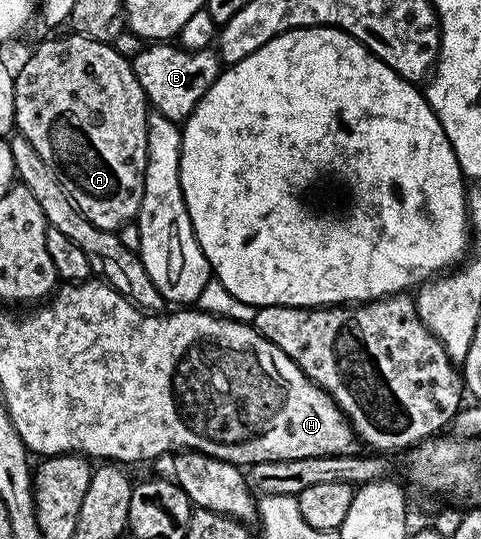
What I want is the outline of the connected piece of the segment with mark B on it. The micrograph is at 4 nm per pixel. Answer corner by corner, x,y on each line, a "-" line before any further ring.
164,40
145,46
148,46
145,50
131,55
130,61
134,76
138,76
138,84
142,84
142,92
148,97
149,107
166,120
177,124
187,122
202,96
206,96
214,80
218,80
222,69
219,53
212,48
186,50

